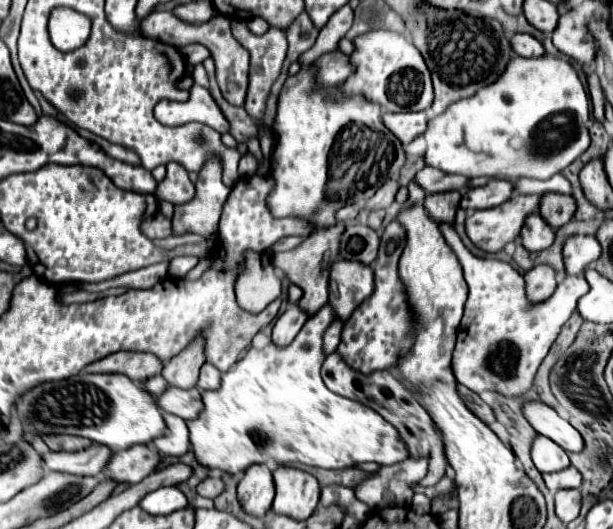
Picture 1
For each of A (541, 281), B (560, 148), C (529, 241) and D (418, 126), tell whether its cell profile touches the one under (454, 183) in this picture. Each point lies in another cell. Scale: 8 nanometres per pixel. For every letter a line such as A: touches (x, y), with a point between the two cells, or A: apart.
A: apart
B: touches (448, 172)
C: apart
D: apart

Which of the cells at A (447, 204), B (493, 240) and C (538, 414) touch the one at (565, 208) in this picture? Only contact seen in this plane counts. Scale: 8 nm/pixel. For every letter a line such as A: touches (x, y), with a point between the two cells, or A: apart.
A: apart
B: touches (537, 203)
C: apart

